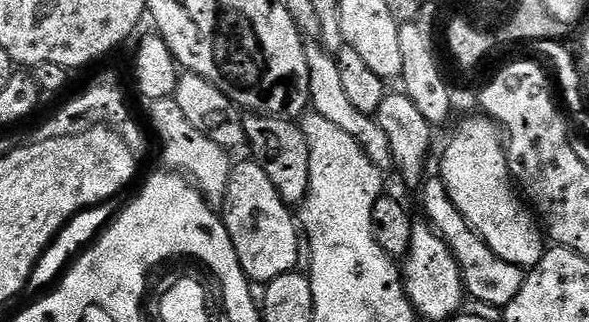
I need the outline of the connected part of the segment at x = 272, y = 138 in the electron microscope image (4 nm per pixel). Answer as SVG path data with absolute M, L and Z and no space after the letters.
M246 113L242 115L242 124L246 134L245 146L250 147L253 162L268 173L276 193L287 205L301 204L310 186L308 185L308 141L301 126L295 120L285 117L267 117Z

